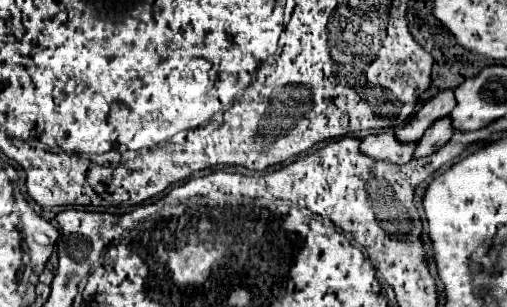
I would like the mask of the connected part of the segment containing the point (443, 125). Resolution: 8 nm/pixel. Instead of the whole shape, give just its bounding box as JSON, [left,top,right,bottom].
[414,118,452,158]

